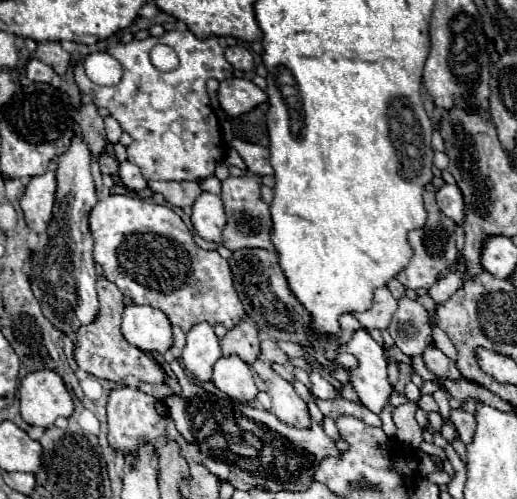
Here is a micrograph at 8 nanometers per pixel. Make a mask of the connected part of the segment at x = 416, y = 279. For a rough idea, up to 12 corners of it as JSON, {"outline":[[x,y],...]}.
{"outline":[[433,192],[427,222],[409,232],[413,256],[395,276],[405,288],[431,288],[457,260],[457,222]]}

